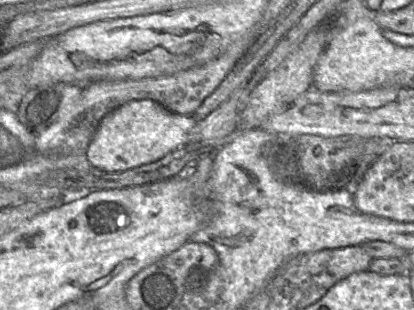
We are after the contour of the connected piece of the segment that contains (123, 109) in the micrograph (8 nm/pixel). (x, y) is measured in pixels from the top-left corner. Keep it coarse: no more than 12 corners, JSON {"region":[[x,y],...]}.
{"region":[[129,101],[102,119],[86,151],[104,172],[184,147],[193,115]]}

